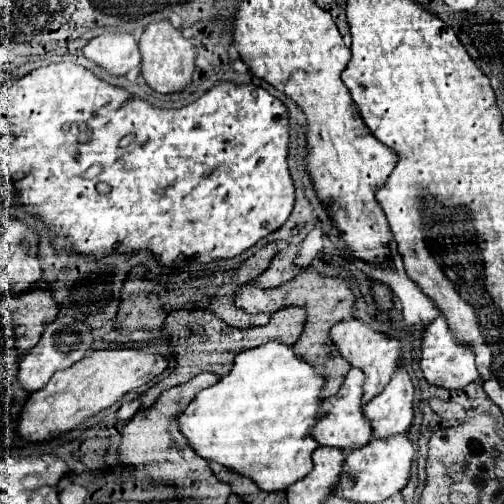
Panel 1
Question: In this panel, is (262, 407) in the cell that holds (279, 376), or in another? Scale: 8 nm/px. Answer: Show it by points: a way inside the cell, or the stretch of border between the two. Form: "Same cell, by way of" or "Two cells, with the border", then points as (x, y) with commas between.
Same cell, by way of (273, 391)

